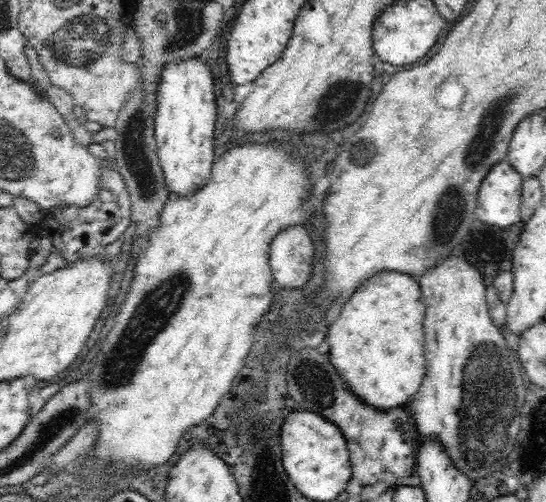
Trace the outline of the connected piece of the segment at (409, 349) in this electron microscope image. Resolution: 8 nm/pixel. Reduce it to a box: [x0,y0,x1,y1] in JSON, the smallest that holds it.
[326,271,426,408]

